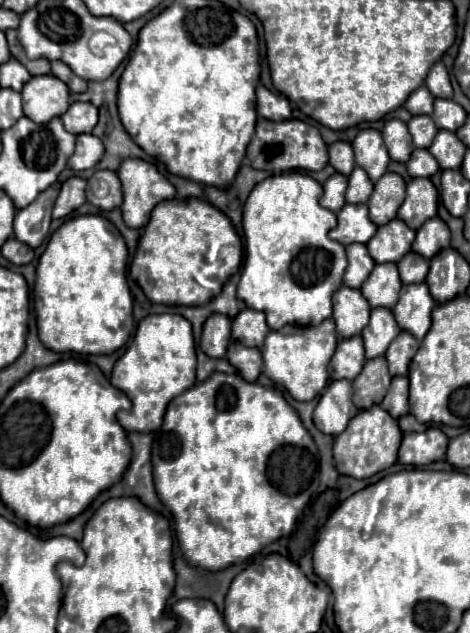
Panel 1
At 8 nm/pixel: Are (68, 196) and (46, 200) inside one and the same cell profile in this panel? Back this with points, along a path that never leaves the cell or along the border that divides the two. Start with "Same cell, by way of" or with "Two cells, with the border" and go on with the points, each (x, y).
Two cells, with the border (52, 218), (53, 207), (55, 206), (58, 197), (58, 187)

